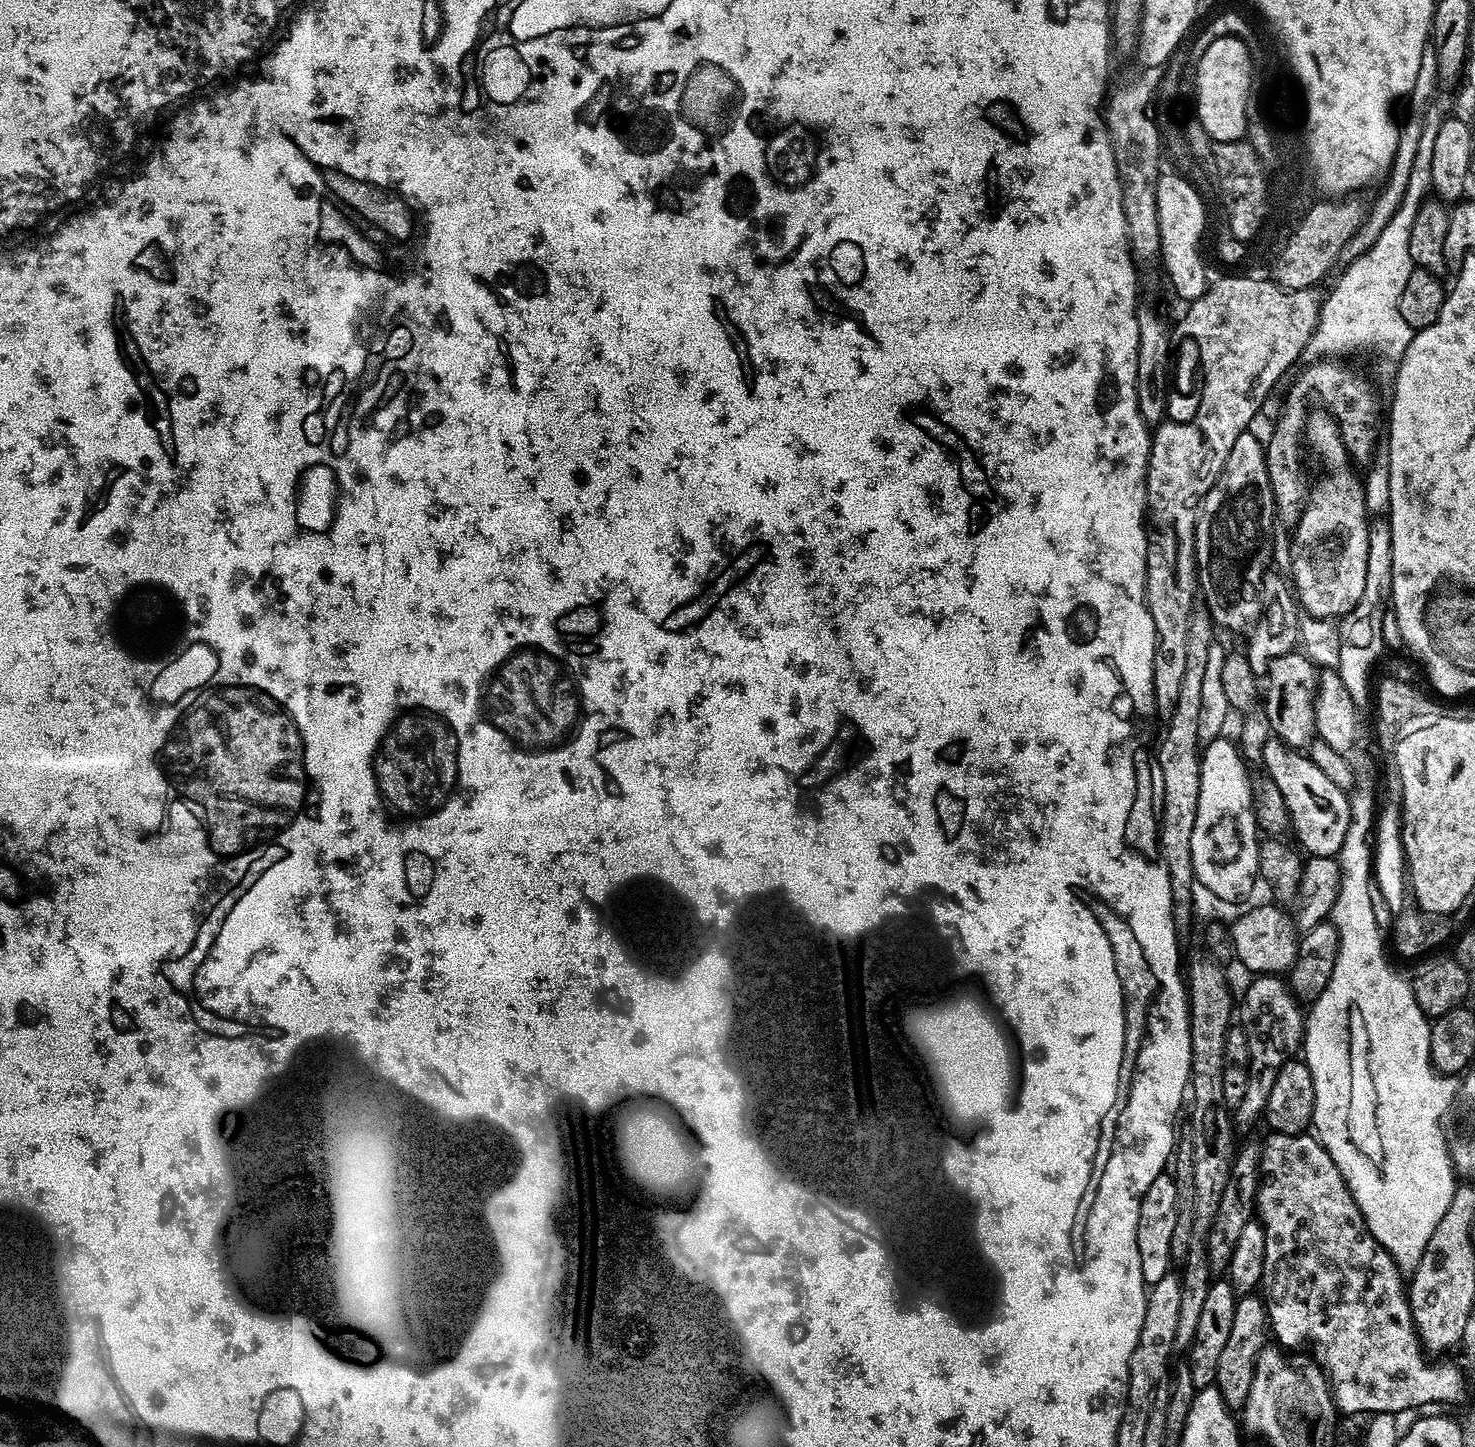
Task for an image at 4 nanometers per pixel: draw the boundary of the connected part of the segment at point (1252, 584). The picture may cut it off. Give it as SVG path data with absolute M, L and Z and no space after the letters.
M1249 430L1234 438L1234 447L1230 449L1226 466L1216 479L1215 486L1204 496L1200 518L1196 522L1196 570L1203 603L1212 617L1213 625L1225 624L1232 632L1244 633L1260 619L1262 589L1269 575L1268 563L1272 560L1272 524L1277 523L1276 503L1264 461L1265 445L1254 432Z

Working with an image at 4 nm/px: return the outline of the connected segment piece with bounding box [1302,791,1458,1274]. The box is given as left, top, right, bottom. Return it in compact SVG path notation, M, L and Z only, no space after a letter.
M1359 792L1350 800L1350 830L1338 854L1340 893L1330 917L1340 932L1338 962L1330 982L1326 982L1326 990L1307 1009L1302 1059L1310 1070L1310 1078L1314 1078L1315 1135L1343 1174L1358 1210L1364 1215L1365 1228L1392 1255L1401 1273L1411 1274L1422 1262L1422 1250L1426 1250L1430 1234L1442 1222L1442 1214L1446 1214L1446 1206L1450 1206L1450 1198L1454 1198L1458 1187L1458 1173L1448 1153L1450 1136L1446 1124L1444 1128L1440 1121L1453 1107L1458 1080L1432 1065L1429 1017L1418 1006L1411 983L1403 980L1384 957L1386 936L1380 933L1376 921L1374 844L1370 839L1374 832L1374 796Z

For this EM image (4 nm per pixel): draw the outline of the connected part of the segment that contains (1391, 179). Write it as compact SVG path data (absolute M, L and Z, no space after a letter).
M1432 72L1432 84L1420 84L1420 76L1414 80L1414 86L1406 98L1406 105L1408 104L1408 114L1406 122L1403 121L1400 127L1399 142L1395 150L1395 158L1392 159L1392 165L1389 168L1389 173L1383 183L1384 187L1376 200L1369 207L1369 210L1365 213L1365 218L1361 224L1359 230L1357 230L1350 242L1343 247L1343 254L1341 259L1346 262L1351 262L1362 254L1365 254L1367 249L1371 247L1373 242L1377 240L1377 236L1381 234L1385 226L1388 226L1388 222L1392 219L1392 216L1396 214L1396 210L1401 205L1403 196L1406 192L1406 186L1408 186L1408 180L1410 180L1410 173L1414 165L1414 158L1416 157L1416 151L1418 149L1418 143L1420 136L1422 135L1423 118L1427 115L1432 104L1435 102L1435 98L1438 93L1438 87L1440 84L1439 76Z

